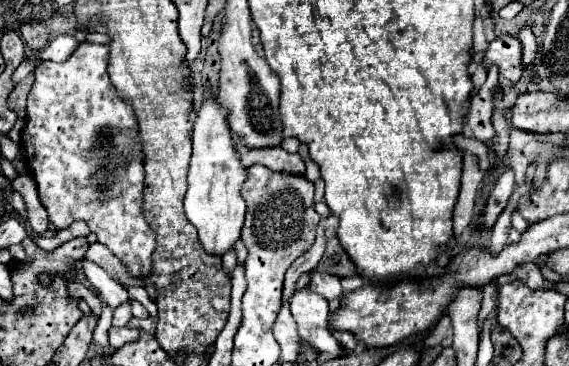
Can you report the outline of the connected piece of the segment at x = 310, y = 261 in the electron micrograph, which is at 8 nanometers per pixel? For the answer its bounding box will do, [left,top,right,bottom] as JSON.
[283,227,325,301]

